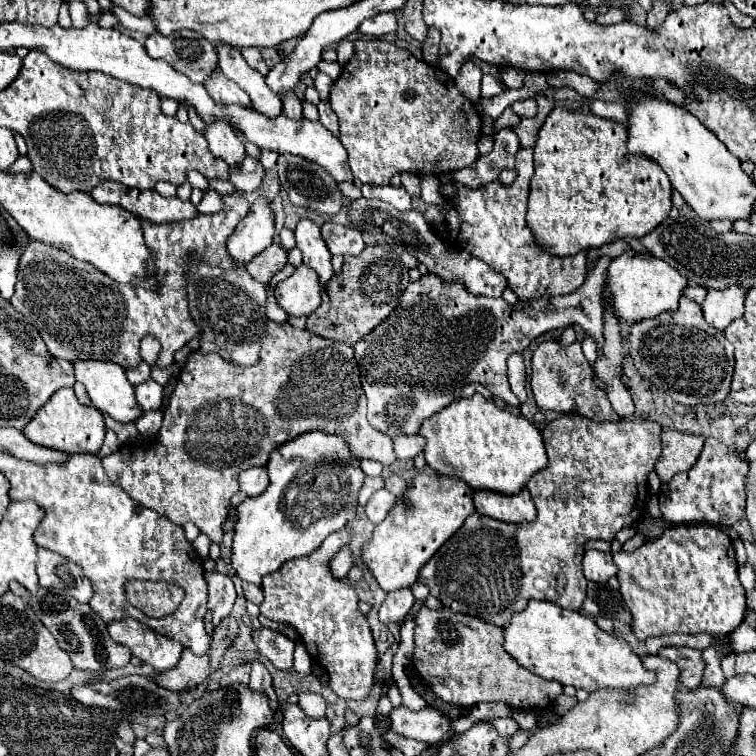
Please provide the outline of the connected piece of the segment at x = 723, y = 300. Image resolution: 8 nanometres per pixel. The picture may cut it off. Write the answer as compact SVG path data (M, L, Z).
M739 285L721 289L721 291L709 289L705 301L701 303L705 321L711 327L723 331L731 321L735 321L743 315L745 295L747 295L747 289L739 287Z

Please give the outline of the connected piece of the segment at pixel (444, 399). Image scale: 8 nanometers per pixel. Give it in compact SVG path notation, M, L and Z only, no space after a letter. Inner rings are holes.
M599 257L595 267L587 273L581 289L563 295L563 297L543 297L539 301L519 301L517 305L509 305L503 299L471 295L465 291L461 283L445 283L437 275L423 275L419 281L411 281L397 303L397 309L389 313L373 333L367 333L355 349L355 361L361 371L361 387L367 395L367 419L369 423L389 437L397 435L415 435L419 425L447 407L453 397L459 395L459 387L467 383L481 383L495 397L505 403L519 407L519 399L513 395L507 381L507 357L511 353L523 351L529 347L539 335L561 329L569 325L581 325L587 335L591 335L597 343L597 351L603 351L603 305L601 305L601 287L605 283L605 271L609 267L611 257Z

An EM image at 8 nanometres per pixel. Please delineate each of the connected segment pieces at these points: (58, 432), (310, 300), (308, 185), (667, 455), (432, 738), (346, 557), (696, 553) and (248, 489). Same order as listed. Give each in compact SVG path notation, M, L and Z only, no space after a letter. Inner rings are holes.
M59 389L53 397L35 413L35 417L25 425L23 435L41 447L51 447L63 453L97 453L105 439L105 421L99 409L81 405L73 389Z
M299 265L295 267L291 277L277 283L275 299L287 315L307 317L319 307L321 289L323 287L317 279L317 273L313 273L313 269L309 269L307 265Z
M287 153L283 155L283 159L277 159L277 173L293 205L315 209L323 215L335 215L345 209L345 195L339 191L339 183L333 181L333 177L329 177L329 173L325 173L325 169L321 169L317 163L305 161L303 157L295 157Z
M675 429L661 431L661 461L657 461L657 475L663 483L667 483L673 475L681 471L689 471L693 463L697 461L701 449L703 449L705 437L681 433Z
M395 707L389 715L389 721L395 733L423 741L427 745L443 741L447 733L451 731L447 717L443 717L433 707L427 707L421 711L411 711L407 707Z
M345 545L345 547L331 559L331 571L333 571L335 577L345 579L351 567L353 567L353 555L351 555L351 549Z
M675 525L671 529L665 529L659 539L647 541L631 553L613 553L613 561L619 567L617 579L621 583L621 597L633 613L631 631L641 641L645 641L651 635L671 633L709 633L715 637L729 635L745 617L745 589L739 583L731 539L727 533L711 525Z
M251 467L239 475L239 487L247 497L261 495L267 489L267 485L269 485L269 477L265 467Z

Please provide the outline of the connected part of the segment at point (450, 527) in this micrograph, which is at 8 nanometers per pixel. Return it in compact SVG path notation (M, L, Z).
M417 473L405 493L395 499L391 513L387 513L383 523L375 527L371 541L363 547L363 561L383 591L411 587L425 561L433 557L433 553L465 523L473 511L473 489L469 503L469 485L465 481L449 475Z

